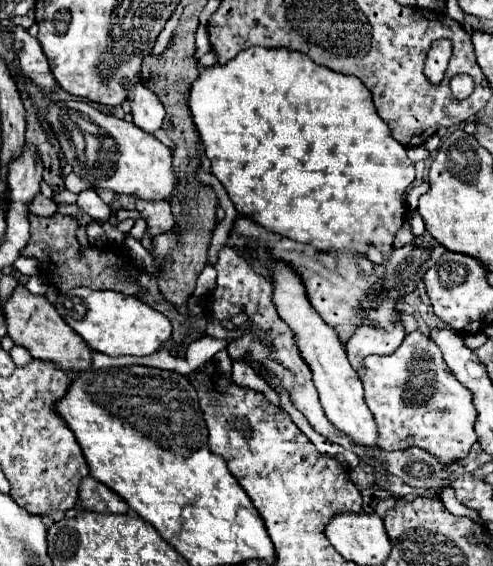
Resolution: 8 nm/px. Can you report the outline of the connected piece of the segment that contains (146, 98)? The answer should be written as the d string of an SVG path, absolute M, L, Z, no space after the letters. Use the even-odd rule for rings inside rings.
M137 84L129 90L129 102L131 102L131 114L133 124L143 128L143 132L153 134L161 128L161 122L165 118L165 110L161 100L143 84Z

